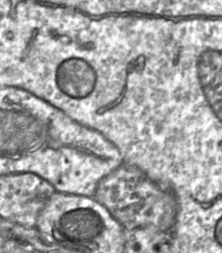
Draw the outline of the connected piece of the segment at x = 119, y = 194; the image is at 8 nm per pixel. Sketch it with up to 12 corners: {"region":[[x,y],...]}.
{"region":[[126,163],[94,199],[128,230],[171,232],[177,200]]}

